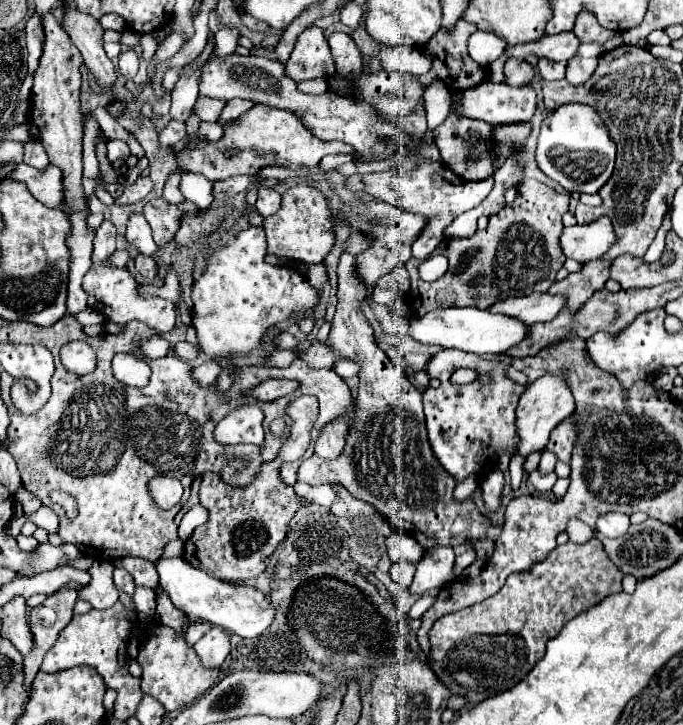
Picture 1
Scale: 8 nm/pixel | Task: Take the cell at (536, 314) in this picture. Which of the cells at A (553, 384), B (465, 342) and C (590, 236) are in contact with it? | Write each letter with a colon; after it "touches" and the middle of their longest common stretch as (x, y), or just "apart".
A: apart
B: touches (508, 315)
C: apart

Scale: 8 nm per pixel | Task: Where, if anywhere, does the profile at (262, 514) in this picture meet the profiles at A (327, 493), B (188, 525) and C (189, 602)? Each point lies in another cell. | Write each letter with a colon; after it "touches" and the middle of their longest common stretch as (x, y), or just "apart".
A: touches (296, 492)
B: touches (203, 523)
C: touches (210, 574)

